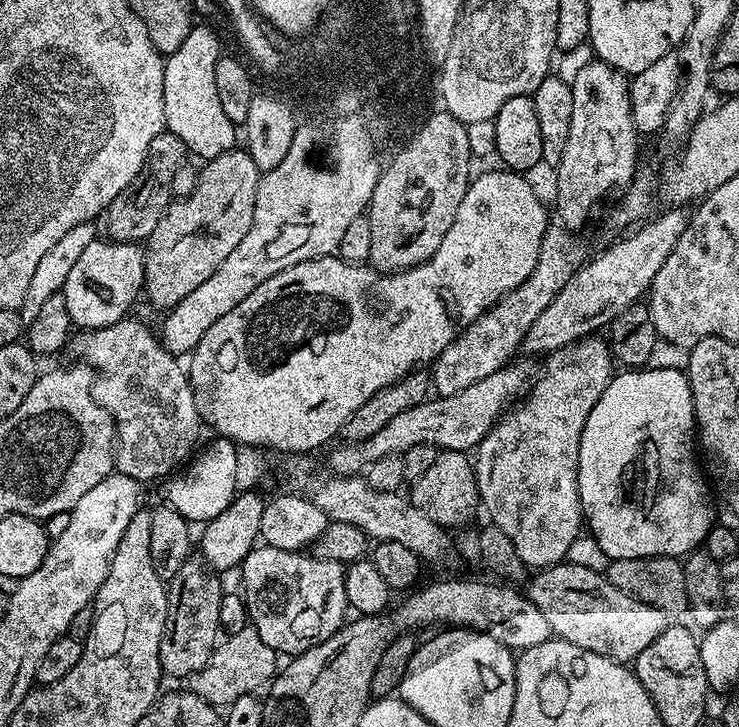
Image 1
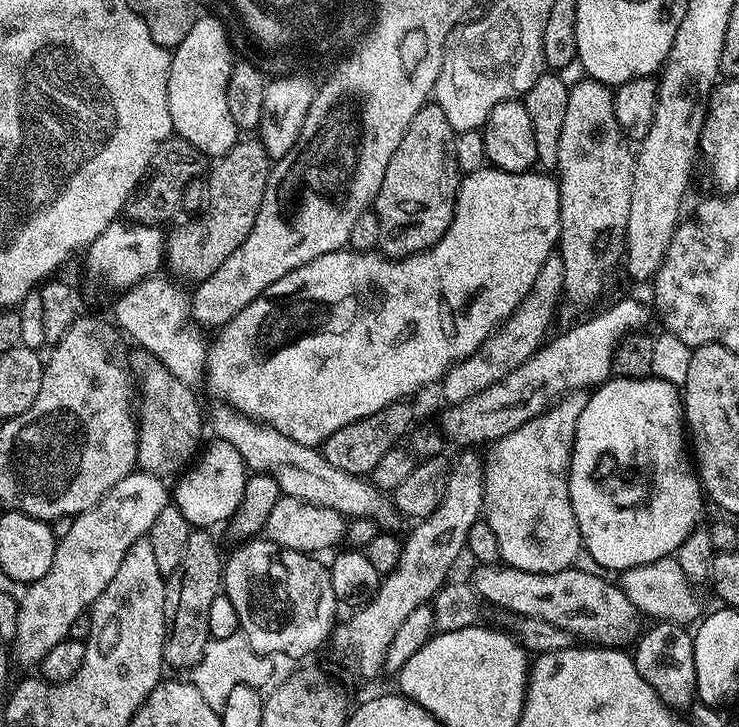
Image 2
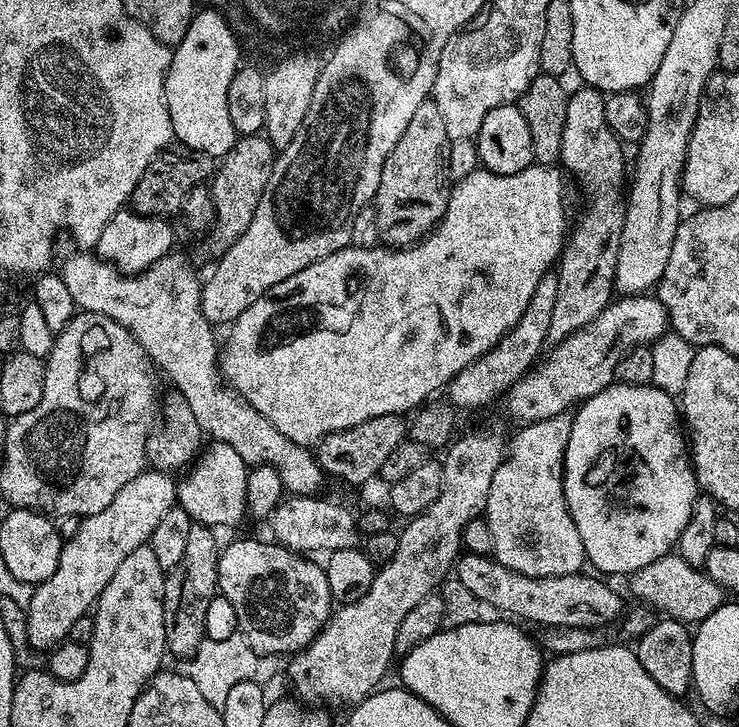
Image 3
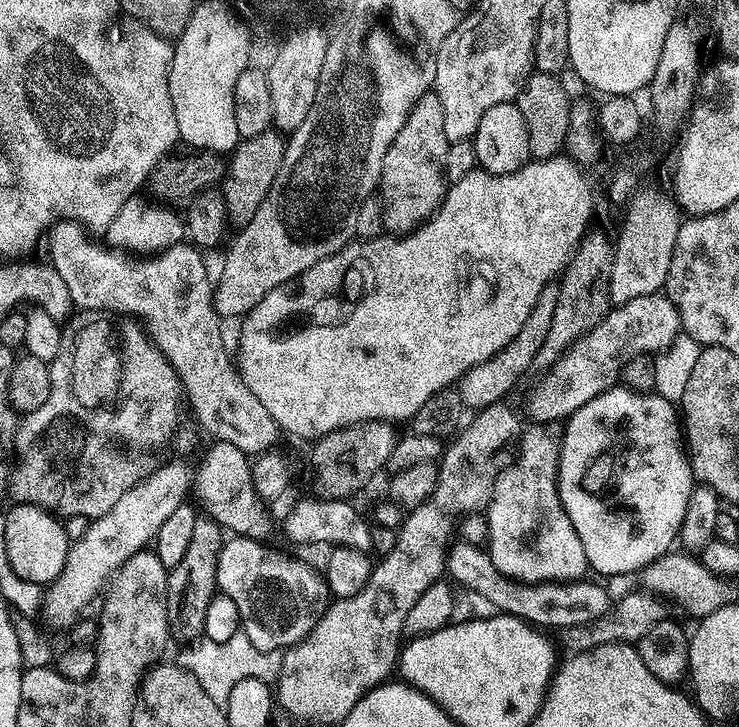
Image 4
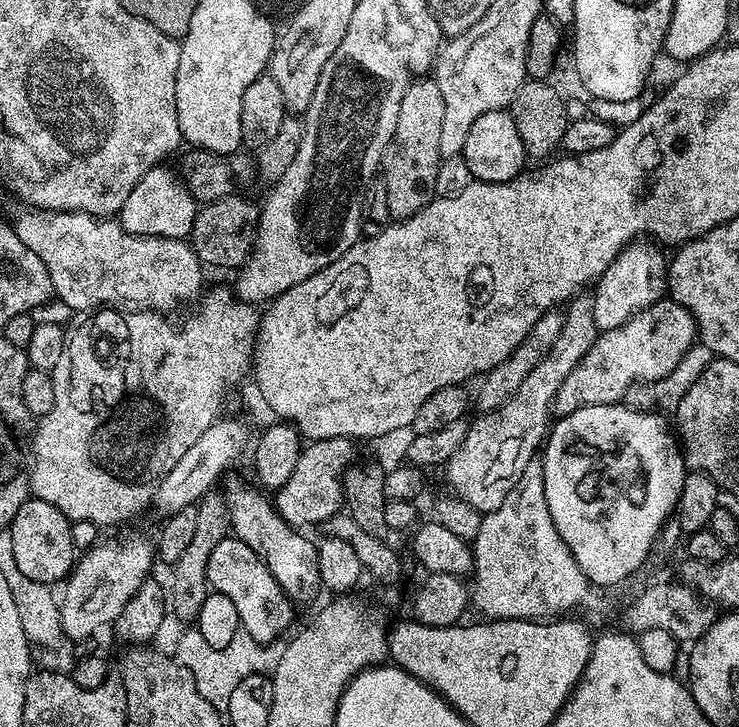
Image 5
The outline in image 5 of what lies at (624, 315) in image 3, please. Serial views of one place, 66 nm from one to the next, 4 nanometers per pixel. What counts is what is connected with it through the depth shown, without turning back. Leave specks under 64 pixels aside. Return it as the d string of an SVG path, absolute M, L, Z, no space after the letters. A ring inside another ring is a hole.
M671 298L659 300L654 306L639 312L637 316L630 317L622 326L597 335L594 346L586 350L586 356L582 358L582 362L578 362L578 366L570 370L566 382L558 386L558 394L552 403L552 411L557 417L561 417L574 414L574 410L582 410L582 406L619 404L632 384L655 382L670 374L681 362L683 356L697 343L697 340L698 329L692 315Z

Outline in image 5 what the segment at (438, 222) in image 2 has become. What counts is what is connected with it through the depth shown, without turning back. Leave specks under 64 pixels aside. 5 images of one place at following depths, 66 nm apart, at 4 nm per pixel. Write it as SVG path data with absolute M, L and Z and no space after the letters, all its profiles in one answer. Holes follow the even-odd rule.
M416 79L402 94L402 102L398 106L398 126L380 160L379 171L385 182L387 205L392 218L412 216L434 198L435 175L442 159L438 146L442 139L442 117L446 115L442 90L438 90L435 79Z

